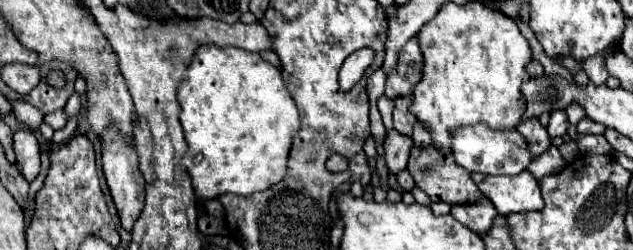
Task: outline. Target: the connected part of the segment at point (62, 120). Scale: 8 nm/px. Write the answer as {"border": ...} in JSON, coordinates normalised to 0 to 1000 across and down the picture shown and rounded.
{"border":[[[92,440],[92,448],[73,456],[73,464],[70,464],[70,488],[76,488],[85,520],[95,520],[95,512],[101,512],[101,496],[104,496],[104,464],[101,464],[98,440]]]}

